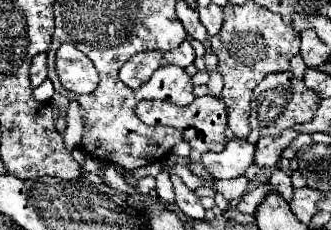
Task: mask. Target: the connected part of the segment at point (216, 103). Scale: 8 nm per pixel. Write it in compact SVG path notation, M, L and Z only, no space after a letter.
M211 95L197 97L187 107L163 103L163 101L143 101L143 103L137 105L137 115L147 125L169 125L169 127L175 127L175 129L183 131L183 139L191 143L191 155L189 155L191 165L189 165L189 169L198 177L211 179L211 174L201 163L201 155L207 153L207 151L215 151L215 153L223 151L223 147L227 145L227 137L225 137L227 105L221 97L211 97Z

